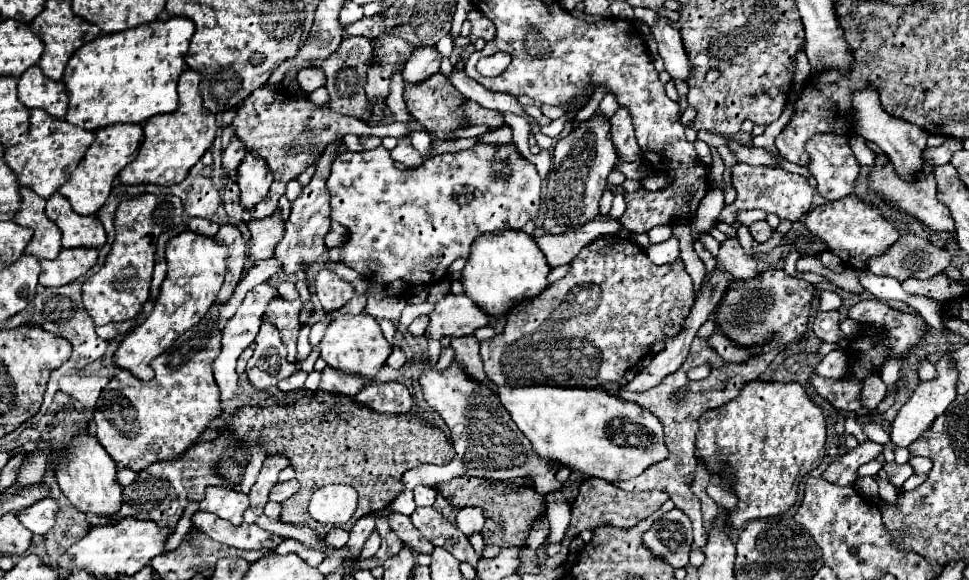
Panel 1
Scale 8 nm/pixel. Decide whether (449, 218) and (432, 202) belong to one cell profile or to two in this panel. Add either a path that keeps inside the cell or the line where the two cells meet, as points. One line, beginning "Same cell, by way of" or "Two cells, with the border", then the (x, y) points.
Same cell, by way of (450, 215)

